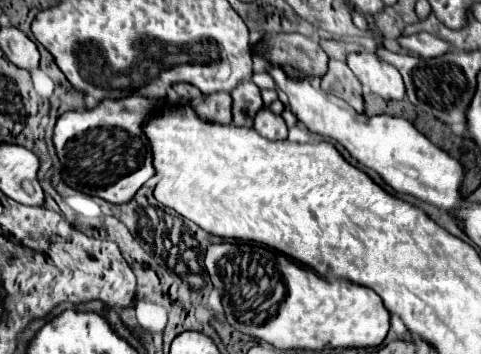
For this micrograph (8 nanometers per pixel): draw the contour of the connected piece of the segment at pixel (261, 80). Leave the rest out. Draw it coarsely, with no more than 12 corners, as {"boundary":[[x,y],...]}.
{"boundary":[[258,70],[252,82],[260,90],[276,90],[276,82],[266,70]]}

